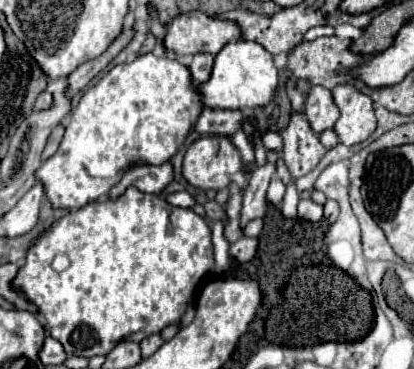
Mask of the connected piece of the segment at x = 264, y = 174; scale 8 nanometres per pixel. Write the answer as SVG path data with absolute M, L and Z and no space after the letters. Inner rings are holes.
M269 151L267 153L267 165L253 169L251 179L247 189L243 191L243 205L241 205L241 213L239 213L239 227L245 229L245 225L257 217L263 217L267 211L267 187L271 177L275 175L275 161L277 161L277 153Z

